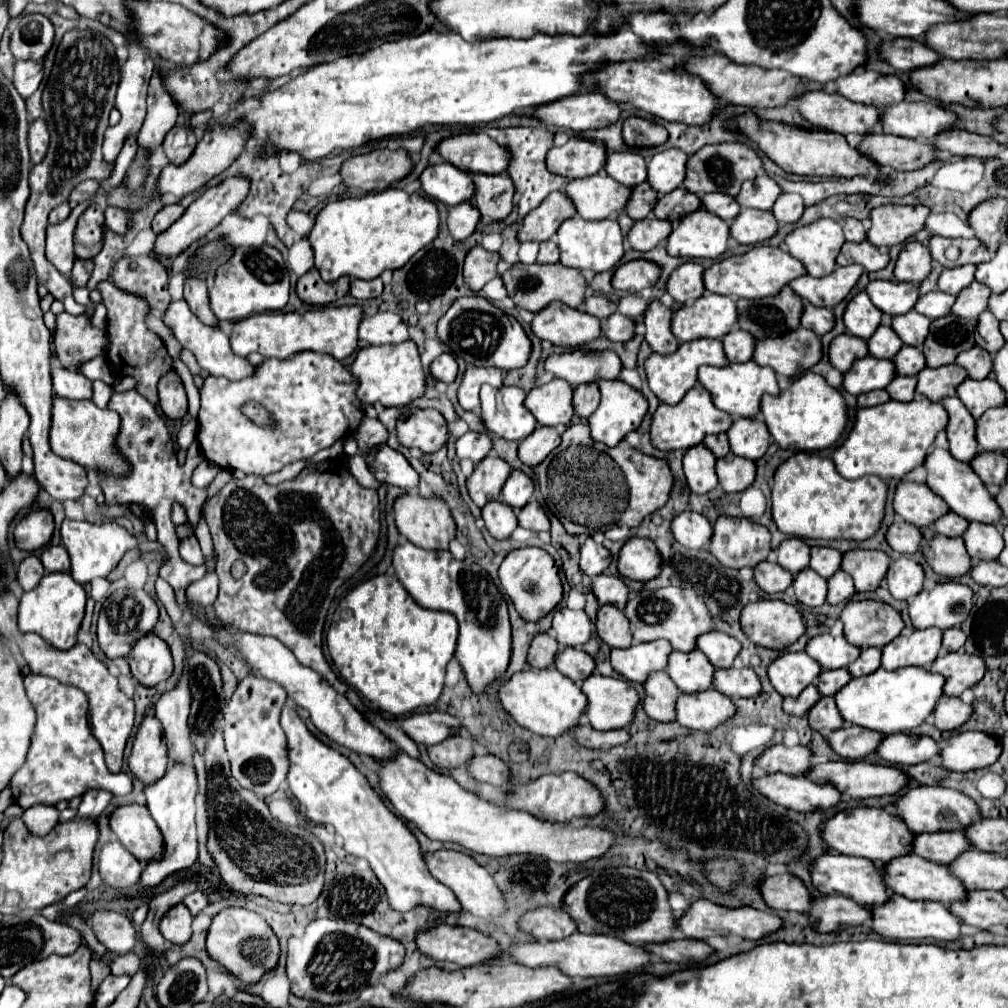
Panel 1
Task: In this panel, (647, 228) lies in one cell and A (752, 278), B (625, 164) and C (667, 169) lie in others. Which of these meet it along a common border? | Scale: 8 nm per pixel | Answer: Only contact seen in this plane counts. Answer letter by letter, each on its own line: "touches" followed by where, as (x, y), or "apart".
A: apart
B: apart
C: apart

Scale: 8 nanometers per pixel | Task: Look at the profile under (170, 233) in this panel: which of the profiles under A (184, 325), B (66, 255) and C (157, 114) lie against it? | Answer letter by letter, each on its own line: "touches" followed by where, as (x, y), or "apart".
A: apart
B: apart
C: apart

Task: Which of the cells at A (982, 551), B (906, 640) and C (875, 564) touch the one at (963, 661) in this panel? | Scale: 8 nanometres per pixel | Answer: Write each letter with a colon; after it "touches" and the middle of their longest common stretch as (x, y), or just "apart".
A: apart
B: touches (933, 660)
C: apart

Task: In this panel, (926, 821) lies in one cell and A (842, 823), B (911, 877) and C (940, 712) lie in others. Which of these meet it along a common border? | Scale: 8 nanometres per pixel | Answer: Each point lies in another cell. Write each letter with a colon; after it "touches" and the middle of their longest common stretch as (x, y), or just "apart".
A: touches (902, 822)
B: apart
C: apart

